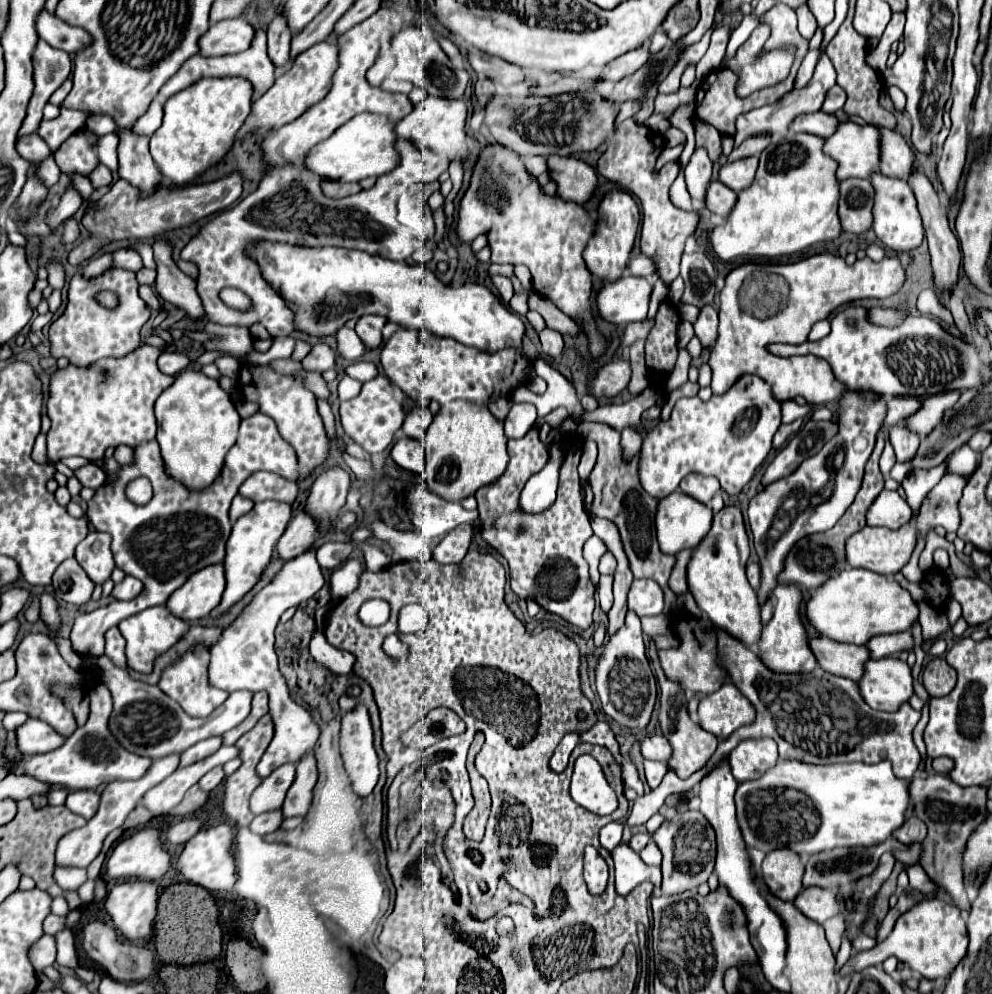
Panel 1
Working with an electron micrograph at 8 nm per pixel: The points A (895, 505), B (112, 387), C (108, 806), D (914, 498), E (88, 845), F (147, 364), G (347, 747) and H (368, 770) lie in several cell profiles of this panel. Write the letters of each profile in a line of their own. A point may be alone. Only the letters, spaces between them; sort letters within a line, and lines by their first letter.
A
B F
C E
D
G H

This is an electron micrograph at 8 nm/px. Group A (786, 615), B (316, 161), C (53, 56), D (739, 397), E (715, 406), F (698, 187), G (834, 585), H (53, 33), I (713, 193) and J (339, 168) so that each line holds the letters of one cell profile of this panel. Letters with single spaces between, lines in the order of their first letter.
A
B J
C
D E
F
G
H
I

